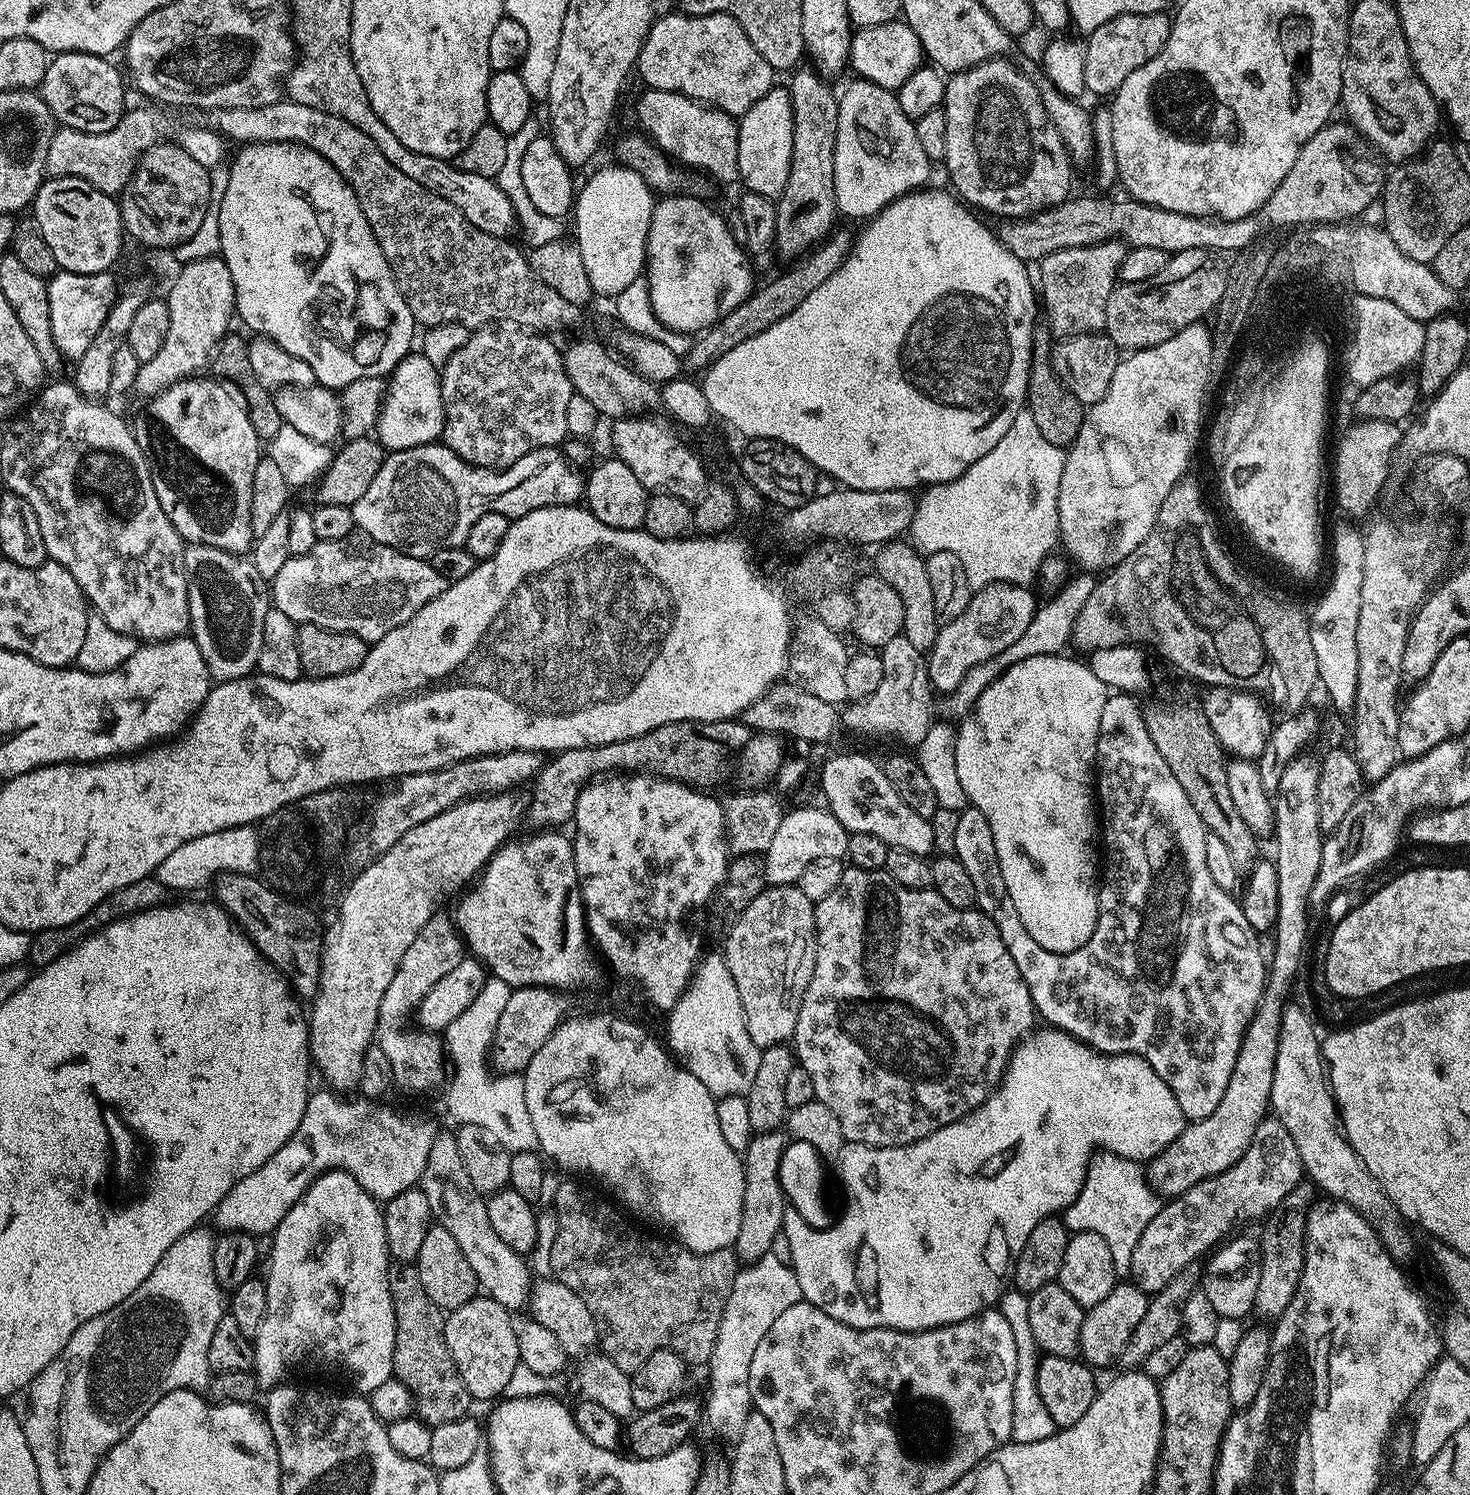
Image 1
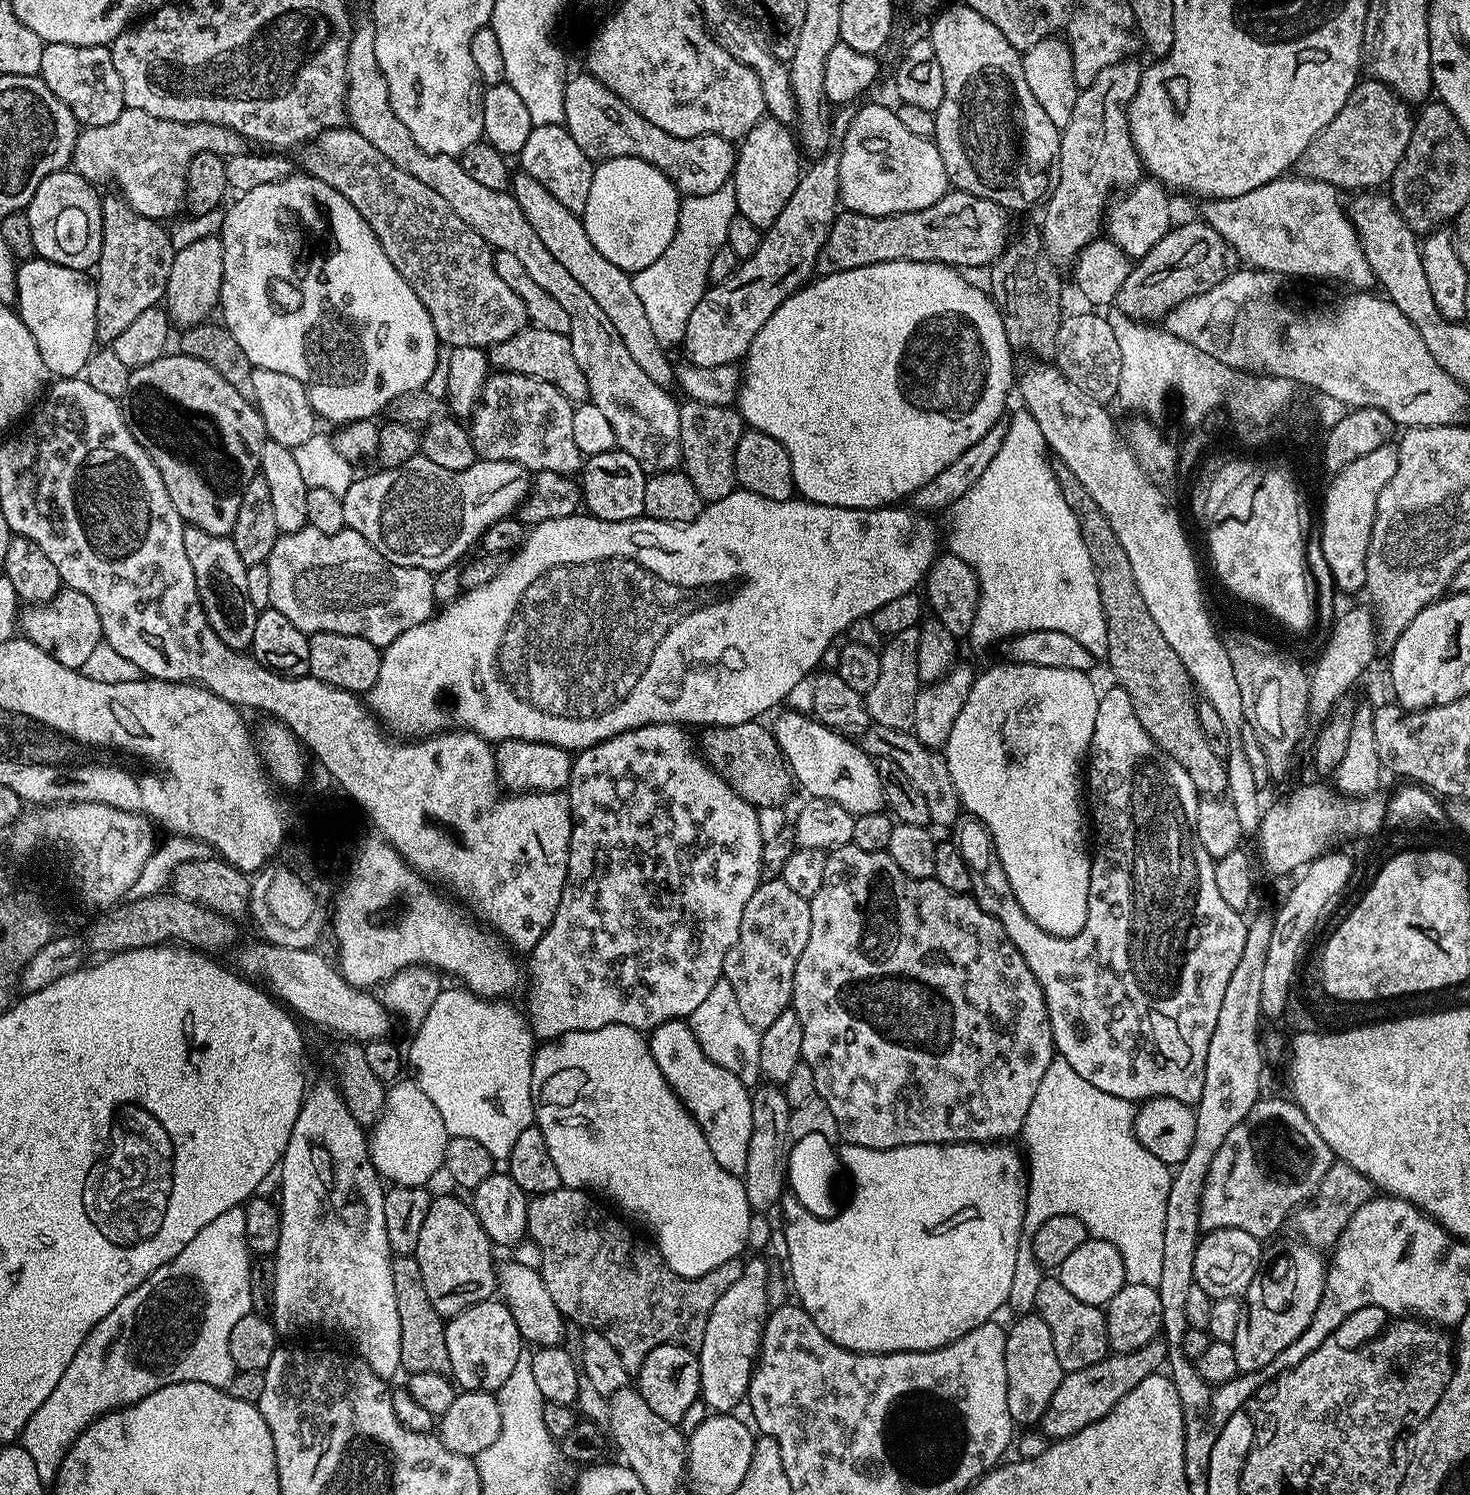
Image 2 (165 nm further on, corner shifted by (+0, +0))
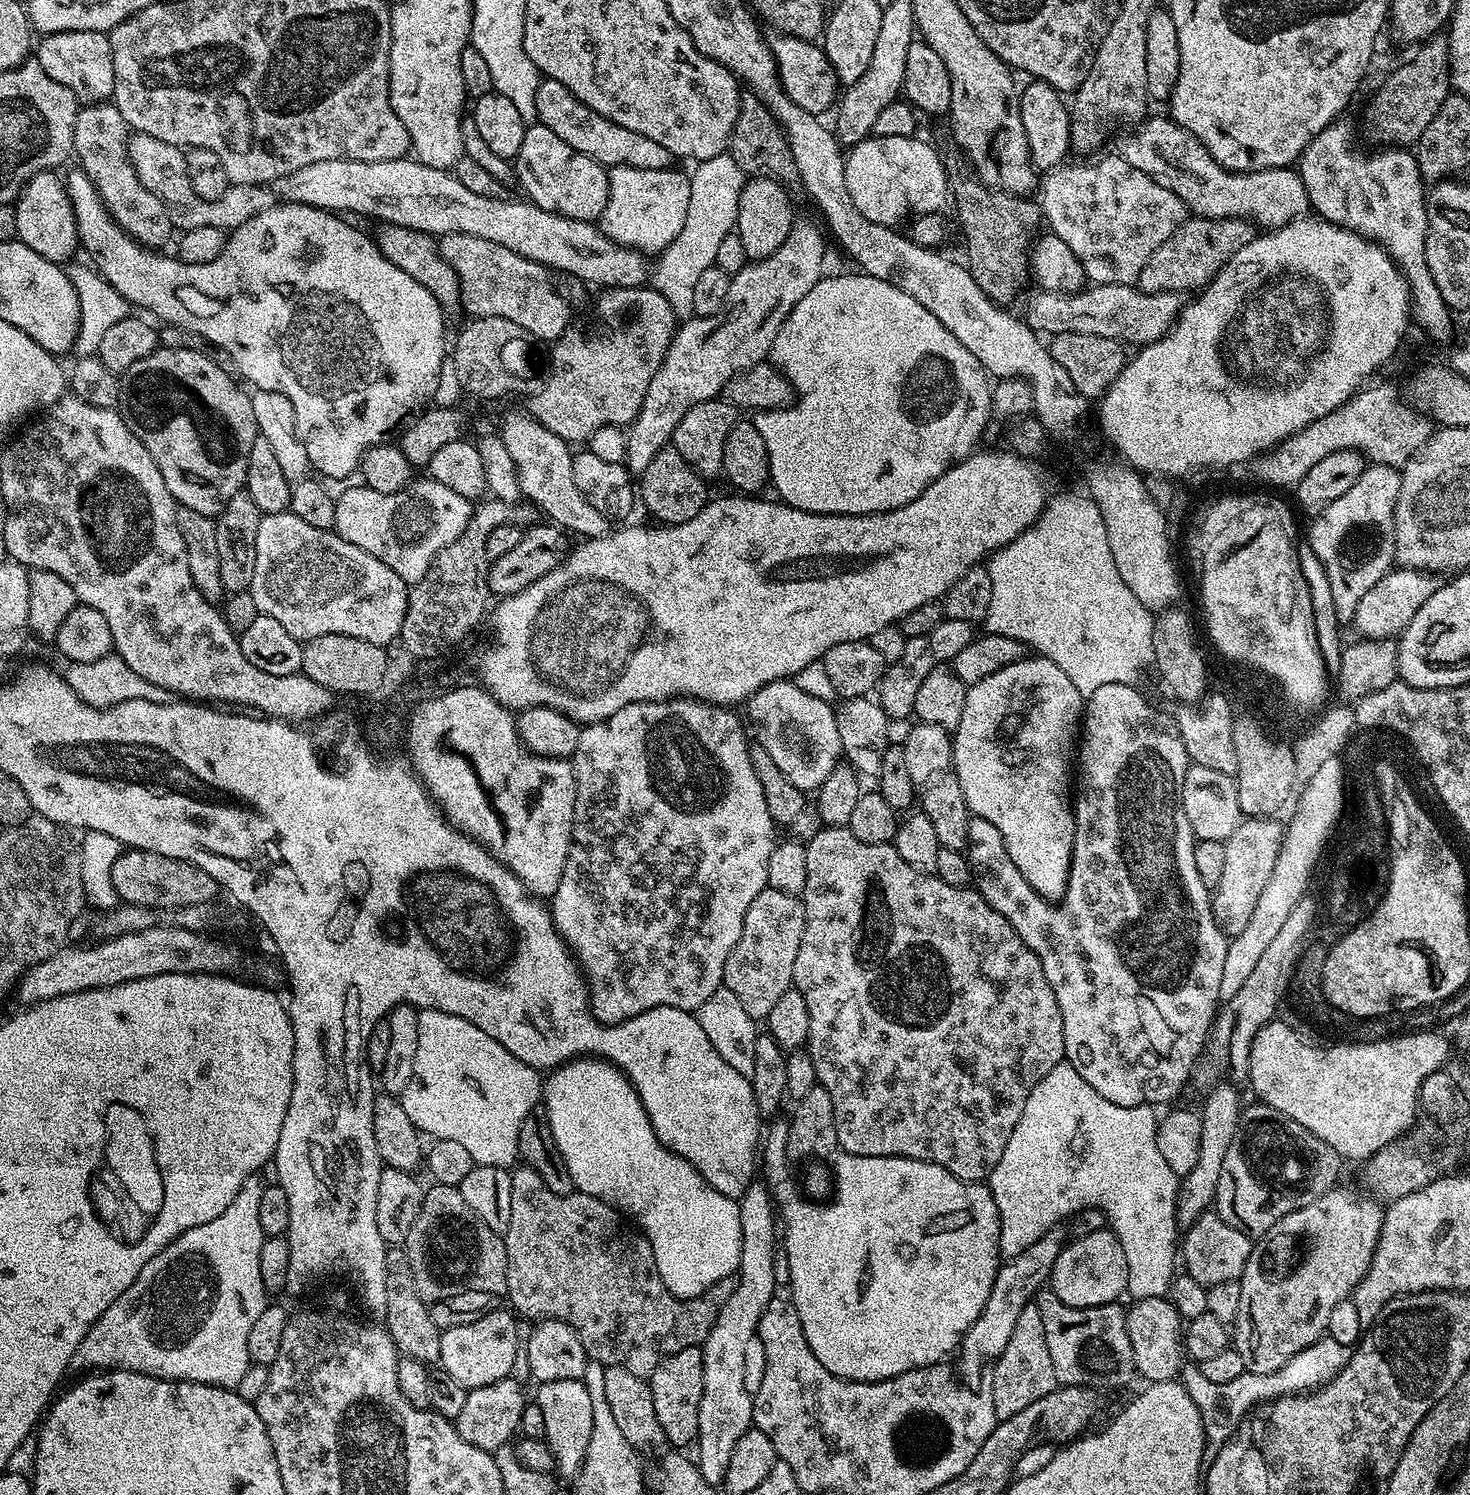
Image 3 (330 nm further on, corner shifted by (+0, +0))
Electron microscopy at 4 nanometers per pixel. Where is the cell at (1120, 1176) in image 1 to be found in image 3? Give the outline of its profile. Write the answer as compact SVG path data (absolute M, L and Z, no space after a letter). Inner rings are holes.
M1061 1062L1030 1090L1030 1098L1026 1098L1026 1107L1022 1109L1022 1118L1018 1118L1018 1126L1014 1126L1014 1134L1010 1134L1010 1142L1006 1142L1006 1150L1002 1150L1002 1158L998 1158L998 1166L987 1178L987 1186L992 1191L994 1202L998 1206L998 1218L1000 1219L1000 1255L1005 1261L1010 1261L1022 1250L1034 1246L1042 1234L1046 1234L1051 1228L1057 1227L1061 1222L1067 1221L1076 1215L1083 1208L1101 1208L1104 1212L1104 1219L1107 1227L1122 1242L1122 1250L1126 1254L1126 1270L1128 1271L1127 1295L1132 1300L1141 1300L1142 1298L1158 1298L1159 1296L1168 1296L1172 1290L1172 1282L1177 1275L1178 1269L1178 1225L1176 1223L1176 1195L1180 1192L1181 1177L1170 1170L1170 1166L1162 1158L1158 1151L1158 1142L1156 1141L1156 1126L1158 1123L1158 1112L1153 1105L1143 1104L1142 1106L1118 1106L1114 1102L1106 1102L1078 1070L1067 1062Z

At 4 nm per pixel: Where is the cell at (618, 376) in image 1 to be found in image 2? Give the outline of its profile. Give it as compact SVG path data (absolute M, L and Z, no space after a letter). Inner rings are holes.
M527 326L514 334L508 341L489 347L486 352L487 363L501 372L517 372L530 378L538 378L555 386L562 395L573 402L588 400L586 378L574 362L574 350L567 336L554 334L552 330Z

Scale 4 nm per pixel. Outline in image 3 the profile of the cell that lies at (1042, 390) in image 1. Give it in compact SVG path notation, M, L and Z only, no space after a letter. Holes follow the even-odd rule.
M963 163L960 164L950 168L950 196L954 204L956 200L956 216L968 243L967 270L988 299L998 306L1008 306L1011 300L1019 298L1028 280L1030 284L1032 231L1042 224L1039 203L1032 198L1010 196L988 188Z

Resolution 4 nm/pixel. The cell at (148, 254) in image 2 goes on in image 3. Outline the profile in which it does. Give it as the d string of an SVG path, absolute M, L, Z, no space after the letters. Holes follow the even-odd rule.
M115 103L84 104L76 113L72 151L75 159L80 159L79 171L85 172L90 182L94 182L96 193L112 221L139 244L160 250L174 235L174 229L164 203L150 194L142 182L138 182L138 174L128 157L129 135L128 123L116 109Z

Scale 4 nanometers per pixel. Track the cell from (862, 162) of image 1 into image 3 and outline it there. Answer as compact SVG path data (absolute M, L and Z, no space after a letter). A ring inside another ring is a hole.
M871 135L851 145L844 162L844 173L844 185L850 190L854 206L875 224L896 226L899 220L939 213L943 204L950 200L950 176L946 164L944 168L939 154L930 145L923 144L920 138Z

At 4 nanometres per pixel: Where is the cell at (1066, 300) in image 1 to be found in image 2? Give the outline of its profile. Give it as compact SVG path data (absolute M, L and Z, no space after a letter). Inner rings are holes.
M1129 58L1114 62L1114 66L1106 66L1106 70L1099 72L1098 78L1094 78L1088 88L1079 89L1070 126L1066 126L1060 133L1060 157L1056 163L1052 191L1043 205L1044 228L1042 227L1044 246L1058 266L1071 265L1081 250L1101 235L1106 209L1113 195L1112 188L1127 190L1142 179L1140 155L1130 138L1128 125L1128 103L1138 90L1142 71L1141 65L1136 65L1134 61L1135 59Z

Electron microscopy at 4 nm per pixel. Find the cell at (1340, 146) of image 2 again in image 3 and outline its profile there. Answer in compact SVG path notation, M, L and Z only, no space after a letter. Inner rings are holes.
M1431 36L1415 49L1409 64L1400 64L1380 84L1364 112L1364 128L1380 146L1412 146L1450 94L1452 73L1448 66L1448 37Z

